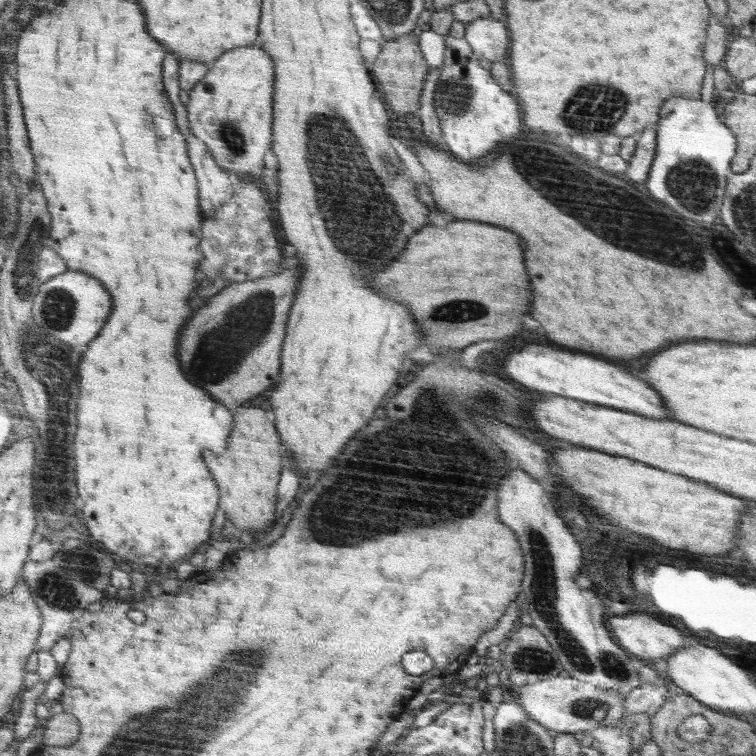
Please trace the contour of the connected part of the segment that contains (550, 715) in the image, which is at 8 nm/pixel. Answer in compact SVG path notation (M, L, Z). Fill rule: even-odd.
M550 674L534 684L518 687L518 692L512 691L512 697L519 701L520 708L524 708L532 720L559 734L573 735L620 724L626 711L624 695L558 674Z

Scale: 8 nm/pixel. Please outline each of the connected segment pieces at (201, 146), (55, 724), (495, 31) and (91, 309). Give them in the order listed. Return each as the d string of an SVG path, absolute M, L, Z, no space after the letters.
M191 131L187 133L186 141L191 163L199 177L200 204L204 208L204 214L208 216L232 198L232 174L218 166L208 147Z
M66 712L52 714L41 727L44 732L42 748L70 746L78 741L80 735L78 720Z
M493 16L477 18L465 25L465 36L480 58L490 62L506 58L506 28Z
M67 269L64 274L41 283L34 298L31 317L40 334L51 342L64 342L72 348L84 346L86 350L86 346L104 328L106 318L111 314L112 302L112 294L103 281L86 272Z

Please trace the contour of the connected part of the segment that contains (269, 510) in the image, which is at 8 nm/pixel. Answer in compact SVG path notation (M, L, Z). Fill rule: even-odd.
M260 408L239 409L235 414L235 424L236 428L232 428L232 438L228 440L228 450L222 456L206 452L204 460L208 460L208 468L212 468L212 472L216 472L216 480L220 480L219 489L222 494L219 507L227 520L240 532L267 532L276 510L274 494L282 470L282 444L274 424L268 422L266 412Z

